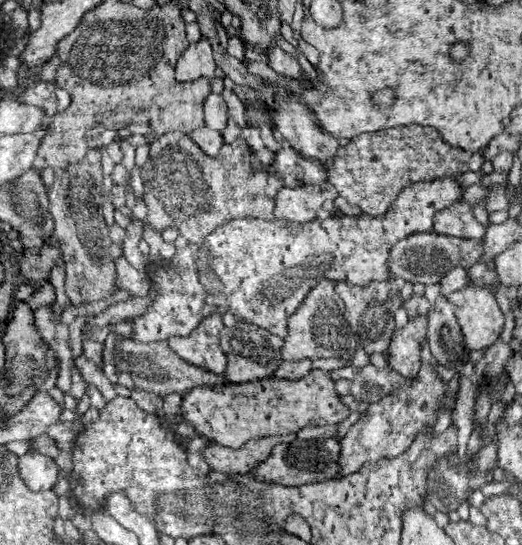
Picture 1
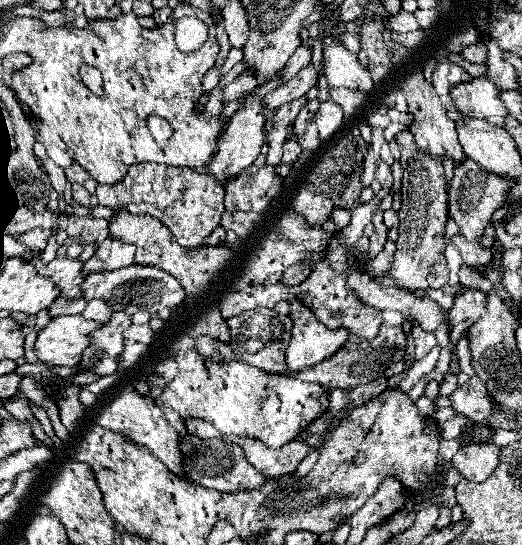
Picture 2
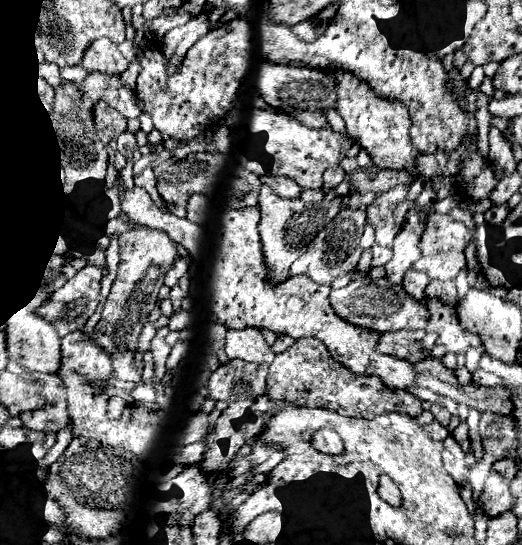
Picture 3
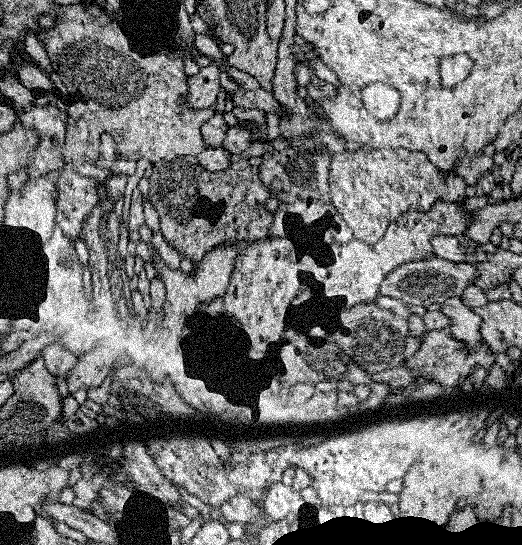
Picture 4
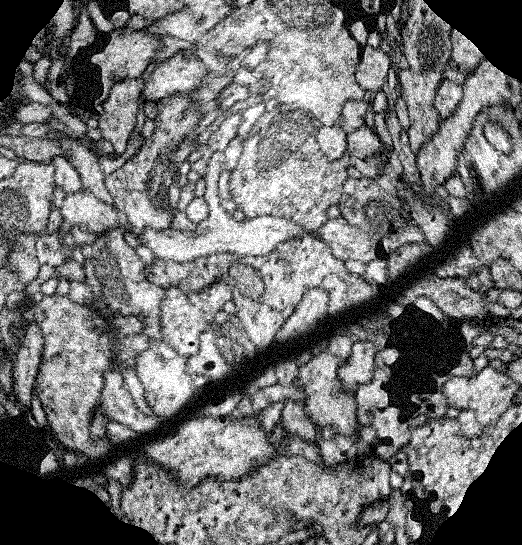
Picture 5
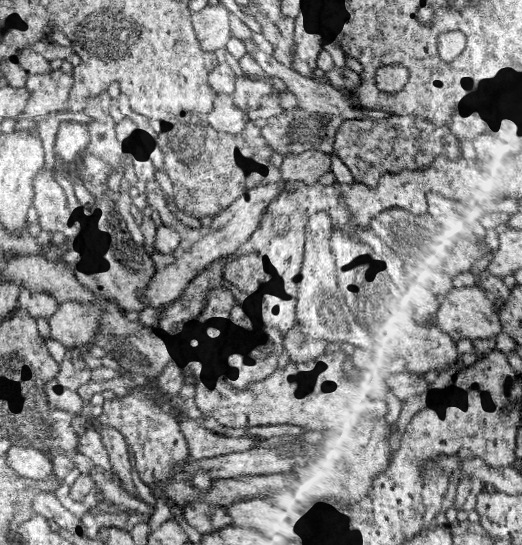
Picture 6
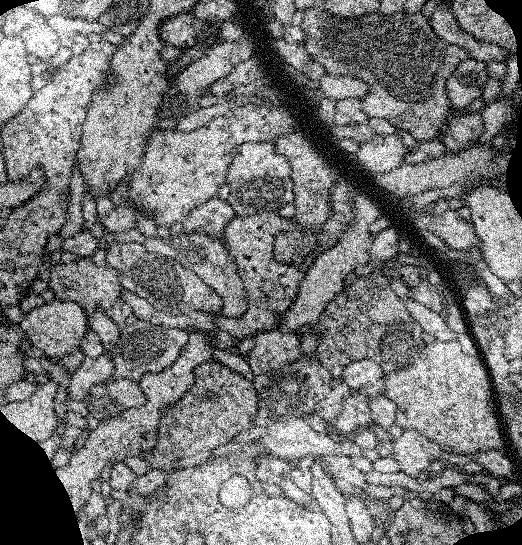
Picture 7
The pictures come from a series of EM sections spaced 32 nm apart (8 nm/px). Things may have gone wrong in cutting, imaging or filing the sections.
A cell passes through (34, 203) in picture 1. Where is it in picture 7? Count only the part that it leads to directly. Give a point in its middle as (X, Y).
(458, 233)

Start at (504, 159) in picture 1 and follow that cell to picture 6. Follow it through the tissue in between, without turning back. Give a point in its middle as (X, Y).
(485, 147)

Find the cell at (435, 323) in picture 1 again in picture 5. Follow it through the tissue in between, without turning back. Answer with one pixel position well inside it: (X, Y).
(357, 367)

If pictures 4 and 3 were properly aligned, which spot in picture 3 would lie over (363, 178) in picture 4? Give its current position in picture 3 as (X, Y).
(302, 385)

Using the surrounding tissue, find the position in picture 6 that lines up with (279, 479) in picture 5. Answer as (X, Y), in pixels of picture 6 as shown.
(419, 437)

